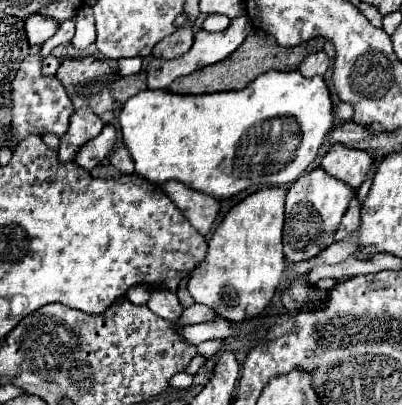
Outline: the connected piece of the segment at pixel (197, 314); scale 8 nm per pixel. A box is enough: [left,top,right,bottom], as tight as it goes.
[183,304,215,324]

